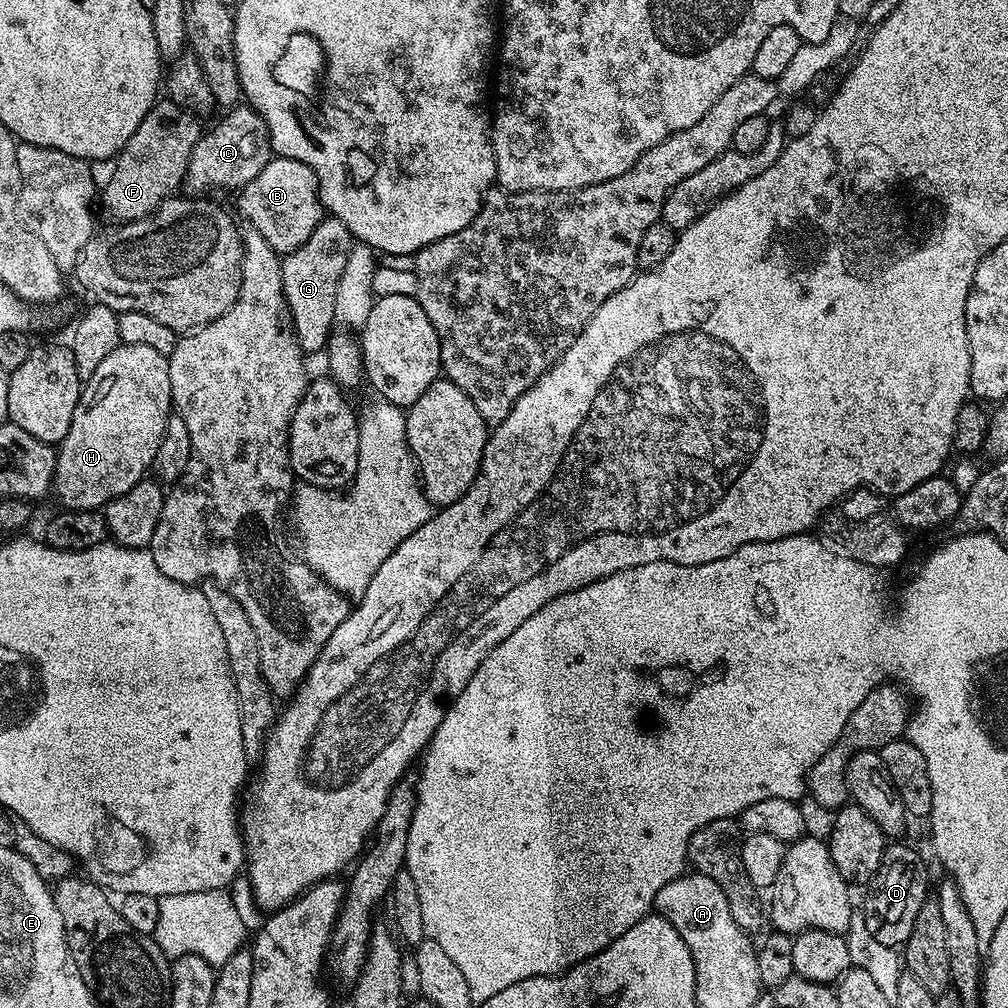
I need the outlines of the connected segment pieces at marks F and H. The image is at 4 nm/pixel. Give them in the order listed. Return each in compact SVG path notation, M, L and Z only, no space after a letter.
M171 98L159 99L147 112L141 125L126 142L126 146L117 153L116 170L108 186L101 189L100 202L102 198L102 212L105 218L114 226L129 224L132 221L148 217L160 208L161 202L169 199L183 185L186 166L189 164L190 154L193 146L197 144L202 135L201 120L191 109L183 108Z
M121 344L103 362L98 362L98 370L87 377L80 389L80 401L74 410L70 430L66 430L66 438L58 445L52 492L60 499L59 507L64 510L100 510L114 498L126 494L130 486L145 479L173 412L168 357L158 354L158 350L150 350L150 346Z

